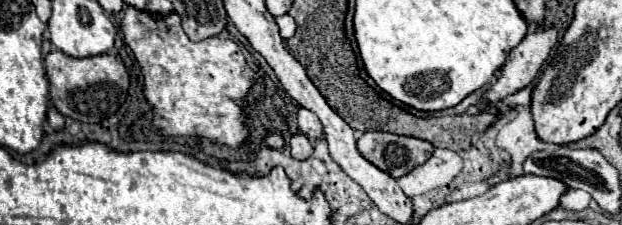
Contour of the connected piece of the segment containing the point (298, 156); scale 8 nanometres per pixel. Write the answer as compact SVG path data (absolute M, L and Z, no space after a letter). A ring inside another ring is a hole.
M295 134L295 136L291 138L289 146L291 146L291 156L293 156L295 160L307 160L307 158L313 154L313 146L311 146L311 142L307 140L305 134Z

